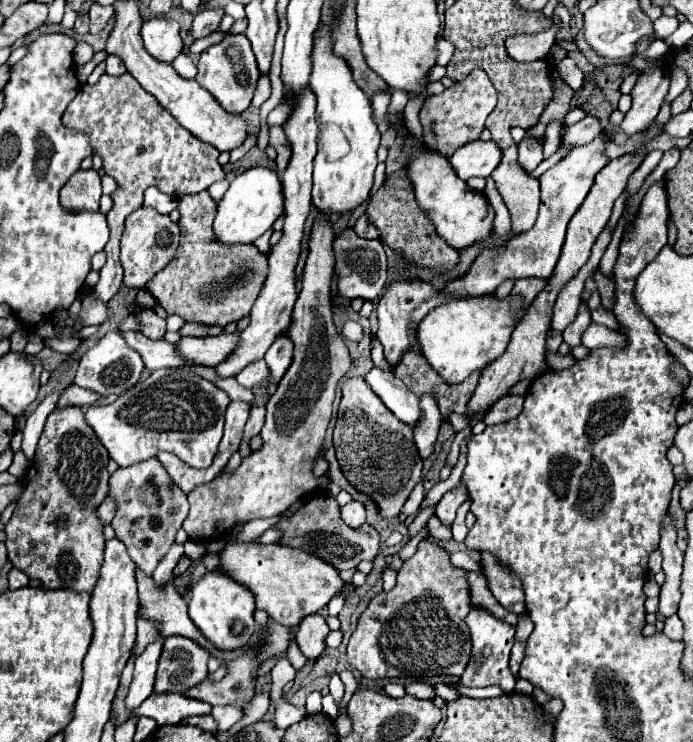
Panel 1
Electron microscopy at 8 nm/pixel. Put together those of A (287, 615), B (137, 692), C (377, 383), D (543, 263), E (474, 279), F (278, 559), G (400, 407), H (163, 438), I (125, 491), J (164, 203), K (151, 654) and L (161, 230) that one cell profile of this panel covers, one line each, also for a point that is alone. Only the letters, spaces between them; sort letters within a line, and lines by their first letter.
A F
B K
C G
D E
H
I
J
L

